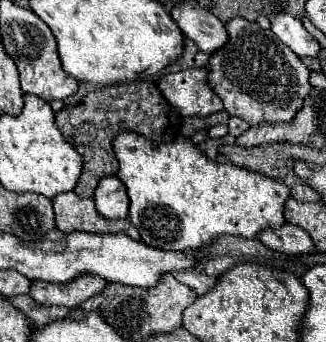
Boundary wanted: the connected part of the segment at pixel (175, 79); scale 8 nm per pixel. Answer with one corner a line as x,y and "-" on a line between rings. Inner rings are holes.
188,68
166,74
158,88
182,116
208,116
222,110
222,100
208,86
206,68

